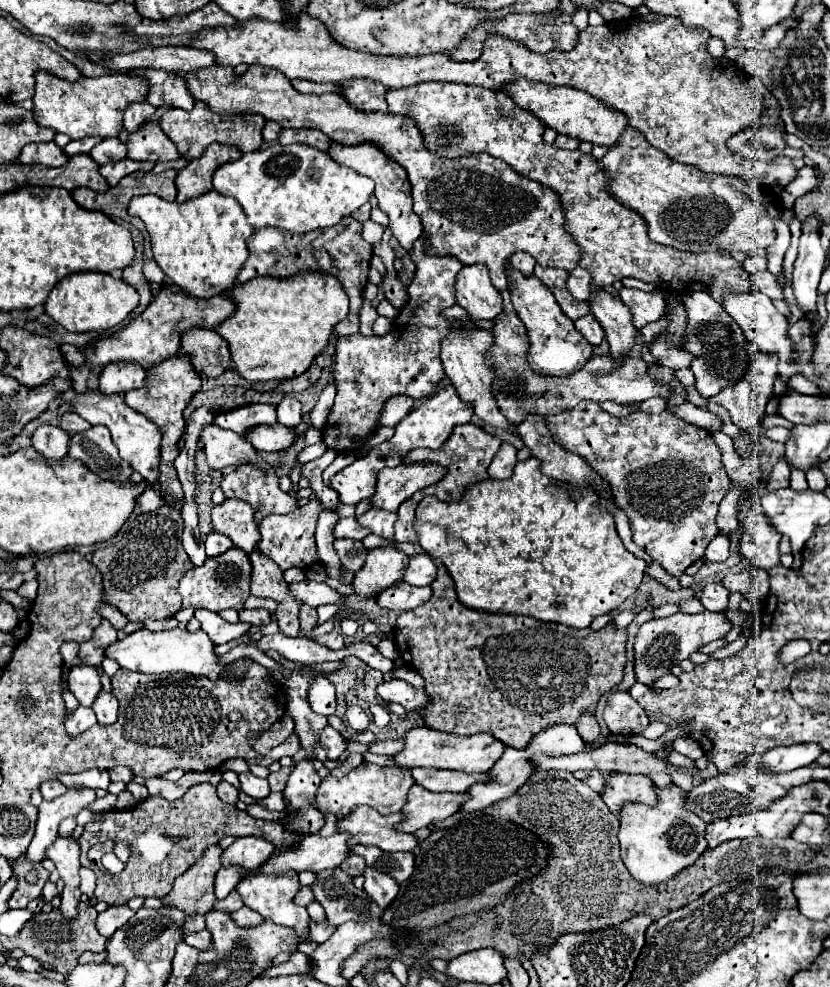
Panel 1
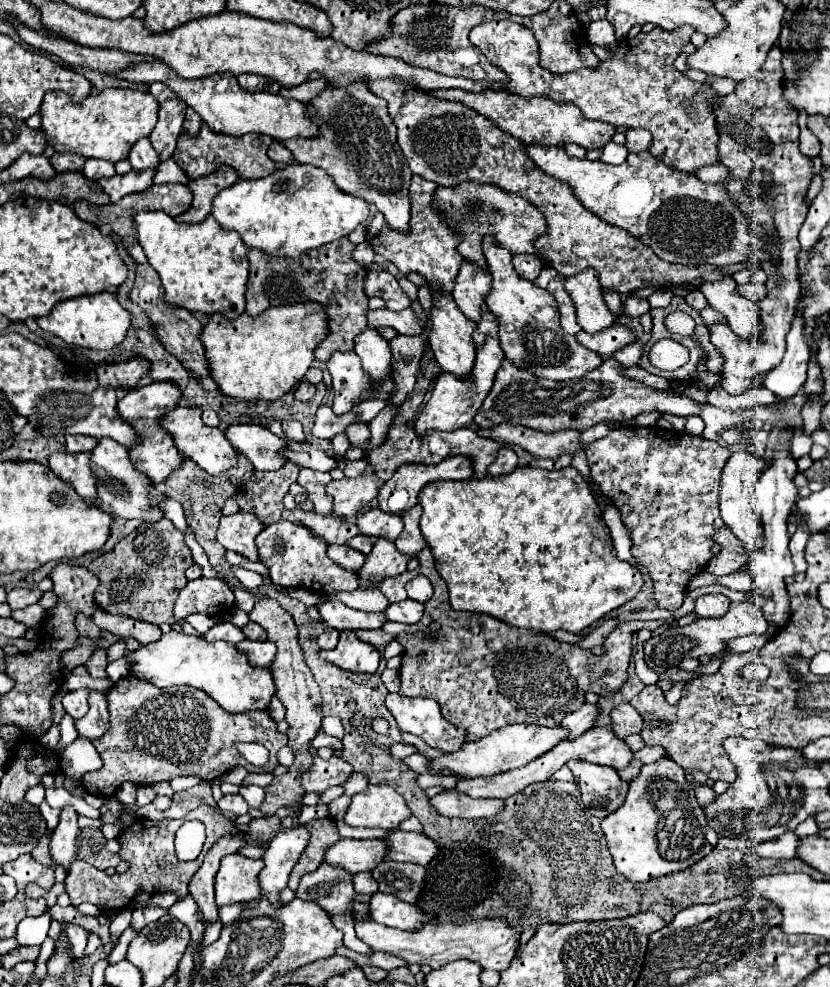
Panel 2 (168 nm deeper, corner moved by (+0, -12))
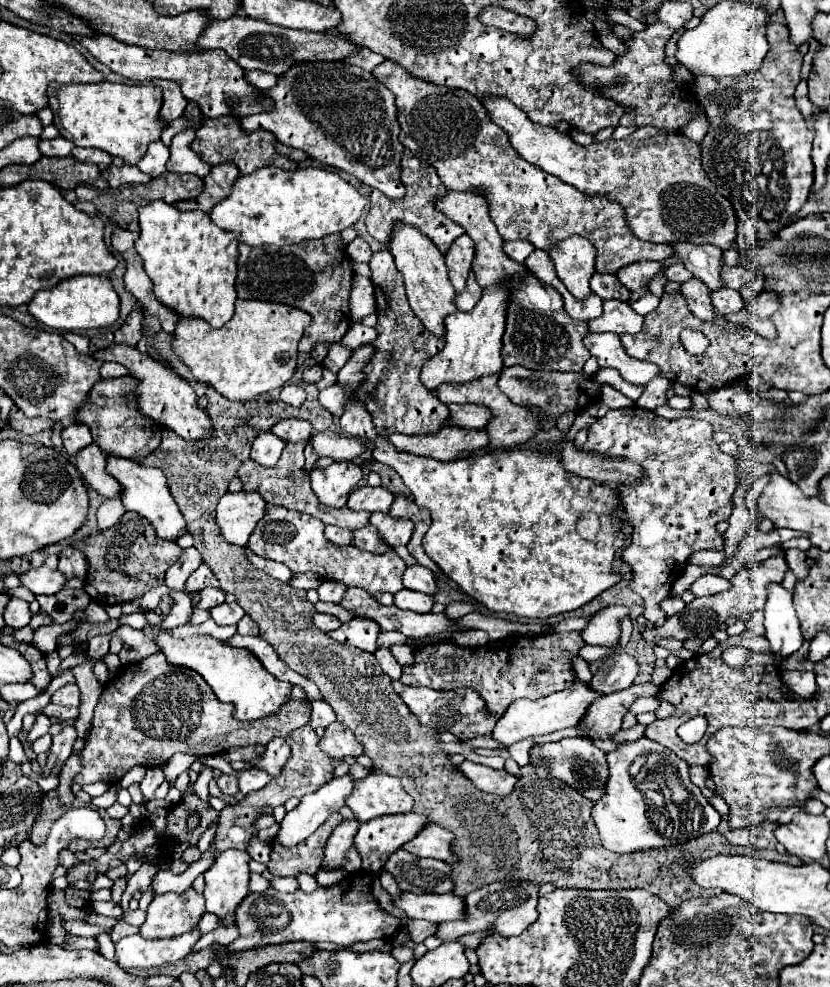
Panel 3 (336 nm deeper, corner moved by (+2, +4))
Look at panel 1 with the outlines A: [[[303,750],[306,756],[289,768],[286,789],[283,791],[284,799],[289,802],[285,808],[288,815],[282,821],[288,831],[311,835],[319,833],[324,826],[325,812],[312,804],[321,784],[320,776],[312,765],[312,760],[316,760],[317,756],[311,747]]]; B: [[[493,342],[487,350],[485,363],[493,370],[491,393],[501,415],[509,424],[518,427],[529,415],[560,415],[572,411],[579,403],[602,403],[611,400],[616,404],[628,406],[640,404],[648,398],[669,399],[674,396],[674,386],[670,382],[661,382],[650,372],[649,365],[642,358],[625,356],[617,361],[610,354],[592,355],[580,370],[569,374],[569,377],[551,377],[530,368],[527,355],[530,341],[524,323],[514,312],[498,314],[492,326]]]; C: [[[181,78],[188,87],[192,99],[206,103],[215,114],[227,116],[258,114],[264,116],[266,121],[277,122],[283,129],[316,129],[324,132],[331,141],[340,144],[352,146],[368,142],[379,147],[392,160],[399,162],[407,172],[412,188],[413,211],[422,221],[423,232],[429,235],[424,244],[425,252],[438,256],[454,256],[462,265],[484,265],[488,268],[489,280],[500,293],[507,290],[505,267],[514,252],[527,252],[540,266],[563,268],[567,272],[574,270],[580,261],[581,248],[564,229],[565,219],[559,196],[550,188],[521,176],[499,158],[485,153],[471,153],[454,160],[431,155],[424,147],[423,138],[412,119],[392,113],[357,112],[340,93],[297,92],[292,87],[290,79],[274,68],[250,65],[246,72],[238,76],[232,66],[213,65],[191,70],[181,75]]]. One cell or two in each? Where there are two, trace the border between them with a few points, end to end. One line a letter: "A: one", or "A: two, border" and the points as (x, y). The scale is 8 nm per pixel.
A: one
B: one
C: one

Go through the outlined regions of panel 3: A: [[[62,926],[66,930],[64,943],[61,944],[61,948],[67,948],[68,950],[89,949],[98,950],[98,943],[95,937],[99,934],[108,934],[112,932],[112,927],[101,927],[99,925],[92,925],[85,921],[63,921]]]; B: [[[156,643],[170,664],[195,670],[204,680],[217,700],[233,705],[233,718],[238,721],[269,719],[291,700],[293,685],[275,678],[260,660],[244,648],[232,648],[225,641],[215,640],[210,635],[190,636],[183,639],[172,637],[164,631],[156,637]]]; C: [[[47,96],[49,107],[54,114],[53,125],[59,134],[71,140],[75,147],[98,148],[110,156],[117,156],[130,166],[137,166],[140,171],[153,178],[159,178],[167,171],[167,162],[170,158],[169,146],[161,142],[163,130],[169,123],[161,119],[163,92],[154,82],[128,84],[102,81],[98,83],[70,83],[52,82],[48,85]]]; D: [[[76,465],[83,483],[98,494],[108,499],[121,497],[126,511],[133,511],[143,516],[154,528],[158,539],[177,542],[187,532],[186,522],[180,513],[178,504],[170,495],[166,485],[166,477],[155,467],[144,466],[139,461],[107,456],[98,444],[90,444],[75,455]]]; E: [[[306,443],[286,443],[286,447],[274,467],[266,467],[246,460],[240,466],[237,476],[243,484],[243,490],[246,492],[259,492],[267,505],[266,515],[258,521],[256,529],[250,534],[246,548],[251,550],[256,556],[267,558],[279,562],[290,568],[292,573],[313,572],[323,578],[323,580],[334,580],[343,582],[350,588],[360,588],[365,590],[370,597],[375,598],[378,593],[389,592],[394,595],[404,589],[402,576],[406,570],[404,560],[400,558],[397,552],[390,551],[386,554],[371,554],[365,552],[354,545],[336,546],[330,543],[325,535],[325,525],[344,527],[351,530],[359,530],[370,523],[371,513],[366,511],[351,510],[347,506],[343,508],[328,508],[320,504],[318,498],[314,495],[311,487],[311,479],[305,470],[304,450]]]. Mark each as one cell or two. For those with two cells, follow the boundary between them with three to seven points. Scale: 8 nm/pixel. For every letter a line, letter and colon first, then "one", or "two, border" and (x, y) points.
A: two, border (67, 934), (71, 933), (94, 938)
B: one
C: two, border (160, 140), (153, 141), (146, 148), (137, 165)
D: two, border (107, 456), (106, 470), (121, 486), (121, 496)
E: two, border (267, 507), (283, 505), (298, 509), (316, 517), (324, 525)

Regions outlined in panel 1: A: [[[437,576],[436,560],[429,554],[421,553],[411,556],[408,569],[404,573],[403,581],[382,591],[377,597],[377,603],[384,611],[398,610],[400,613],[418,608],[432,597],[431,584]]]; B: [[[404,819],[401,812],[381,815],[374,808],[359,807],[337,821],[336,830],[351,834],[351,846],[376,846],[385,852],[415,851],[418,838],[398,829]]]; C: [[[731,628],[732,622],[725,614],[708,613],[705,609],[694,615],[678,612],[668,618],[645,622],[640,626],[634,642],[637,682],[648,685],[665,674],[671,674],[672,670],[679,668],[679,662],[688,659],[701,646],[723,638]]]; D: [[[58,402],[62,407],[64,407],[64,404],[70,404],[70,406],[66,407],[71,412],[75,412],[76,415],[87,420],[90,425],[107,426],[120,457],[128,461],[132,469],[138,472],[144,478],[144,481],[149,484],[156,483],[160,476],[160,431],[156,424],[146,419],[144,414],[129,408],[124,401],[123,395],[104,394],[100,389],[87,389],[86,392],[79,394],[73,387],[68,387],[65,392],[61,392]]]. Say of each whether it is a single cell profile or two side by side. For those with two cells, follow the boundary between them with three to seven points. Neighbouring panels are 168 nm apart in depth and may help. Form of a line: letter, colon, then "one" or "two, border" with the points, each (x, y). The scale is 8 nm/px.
A: two, border (403, 581), (411, 585), (430, 586)
B: one
C: one
D: one

